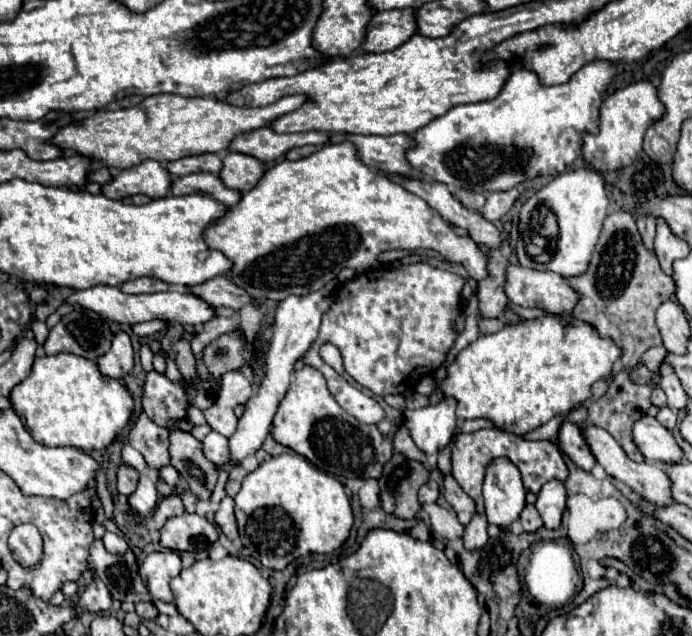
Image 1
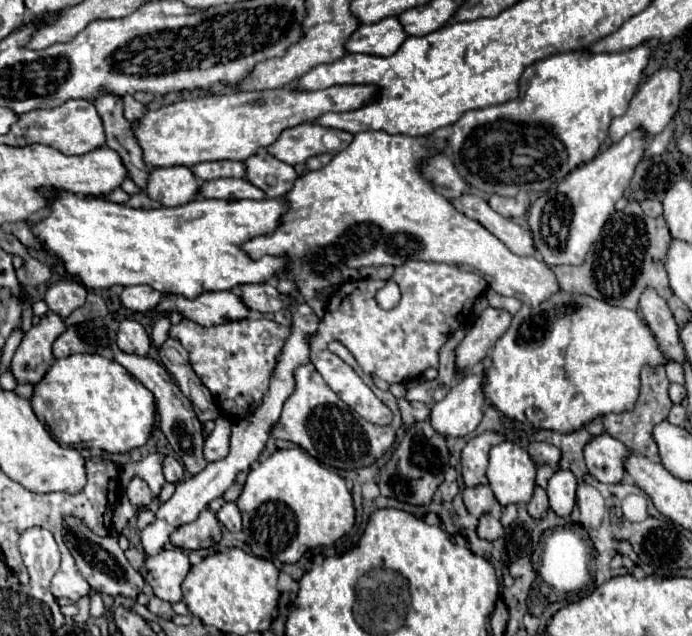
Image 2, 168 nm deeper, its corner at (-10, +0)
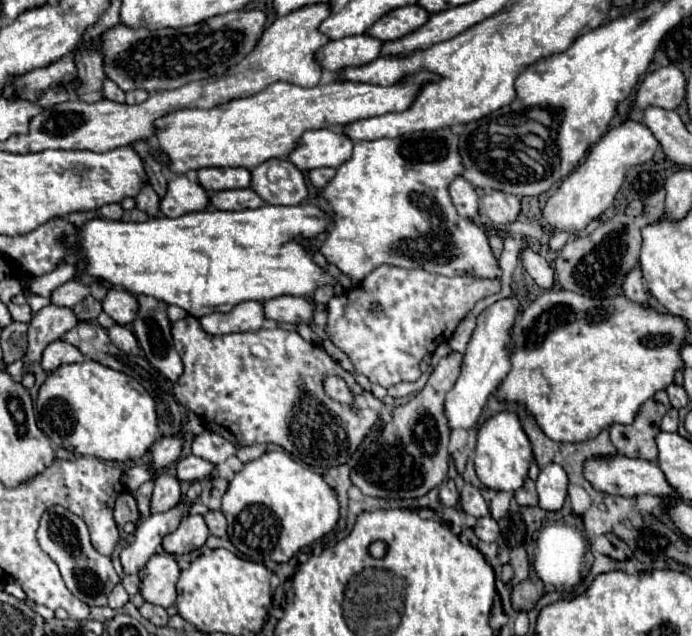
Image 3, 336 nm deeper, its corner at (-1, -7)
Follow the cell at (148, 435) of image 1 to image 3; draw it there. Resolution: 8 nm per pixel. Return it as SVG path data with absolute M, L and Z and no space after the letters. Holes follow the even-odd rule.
M160 473L154 477L154 491L152 491L152 499L150 499L152 513L168 511L174 505L178 505L180 499L182 499L180 483L176 477L172 477L168 473Z

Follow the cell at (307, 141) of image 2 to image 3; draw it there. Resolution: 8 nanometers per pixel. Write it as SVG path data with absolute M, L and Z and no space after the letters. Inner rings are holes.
M334 129L306 131L298 147L288 155L288 159L300 171L312 171L320 167L340 167L352 155L352 141Z

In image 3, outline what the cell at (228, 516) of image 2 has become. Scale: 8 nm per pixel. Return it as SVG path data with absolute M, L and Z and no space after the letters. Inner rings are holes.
M208 511L204 515L204 519L206 519L206 525L208 525L208 529L210 529L212 535L226 537L226 519L224 519L222 511Z

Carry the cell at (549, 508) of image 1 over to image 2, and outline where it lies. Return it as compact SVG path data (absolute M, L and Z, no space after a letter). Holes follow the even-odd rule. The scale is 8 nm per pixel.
M555 470L555 474L549 478L547 496L549 496L549 508L561 516L567 518L575 506L575 488L577 480L569 470Z

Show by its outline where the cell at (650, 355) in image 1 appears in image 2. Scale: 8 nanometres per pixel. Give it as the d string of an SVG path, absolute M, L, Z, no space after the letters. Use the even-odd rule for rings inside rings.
M647 364L647 368L643 368L643 372L641 372L641 392L639 392L639 398L635 402L635 408L621 412L621 414L605 414L603 416L603 426L605 426L607 434L615 436L629 450L633 450L641 456L647 456L653 462L659 462L659 454L657 454L657 444L651 436L651 430L657 422L667 418L667 414L673 406L673 402L667 396L667 386L669 386L669 378L667 378L667 372L665 372L665 364L659 364L655 368L651 368Z

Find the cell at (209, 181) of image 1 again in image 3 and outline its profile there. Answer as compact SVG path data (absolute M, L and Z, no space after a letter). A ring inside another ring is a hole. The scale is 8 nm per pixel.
M254 189L218 191L210 197L210 203L214 209L220 209L220 211L242 211L242 209L254 209L254 207L266 205Z

